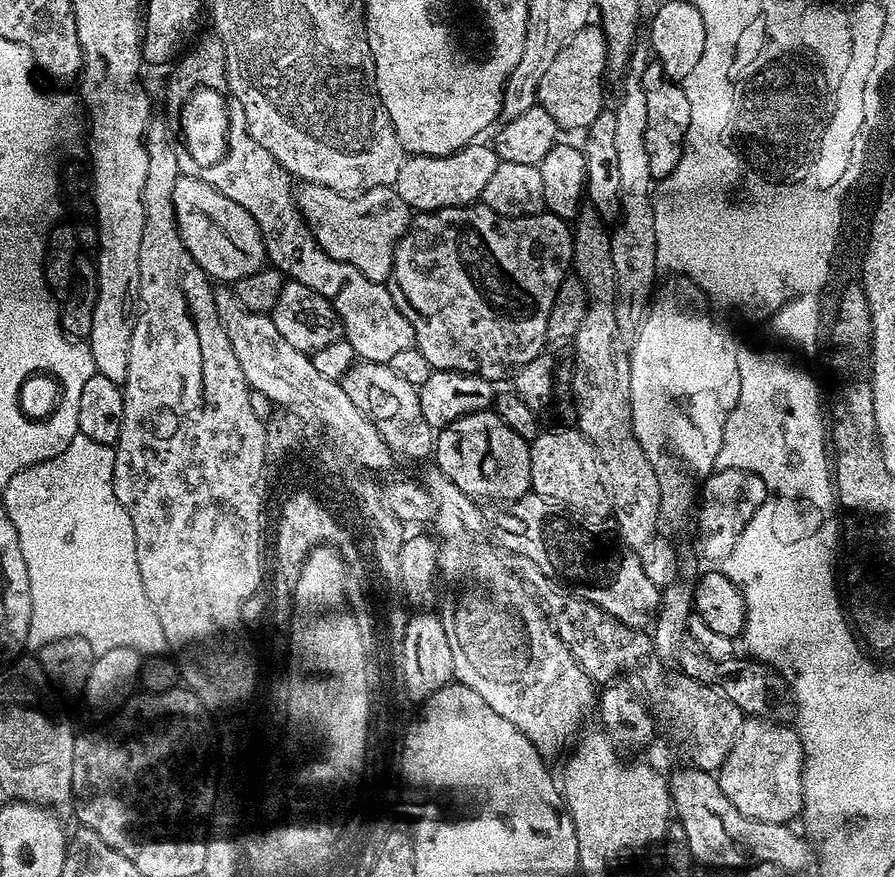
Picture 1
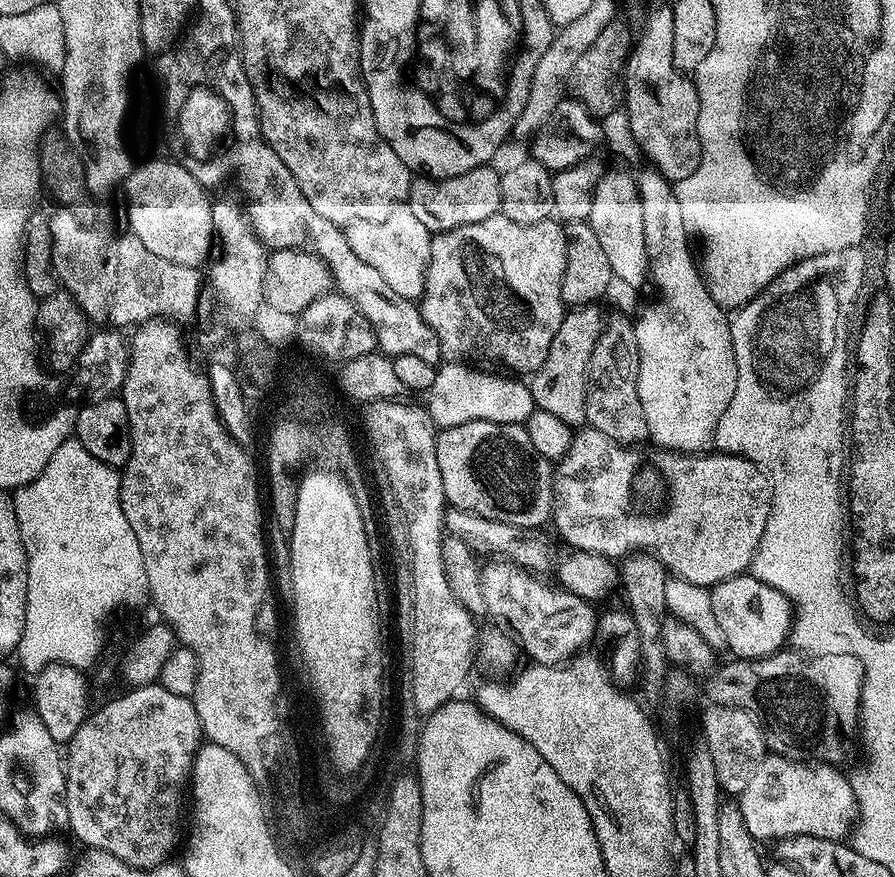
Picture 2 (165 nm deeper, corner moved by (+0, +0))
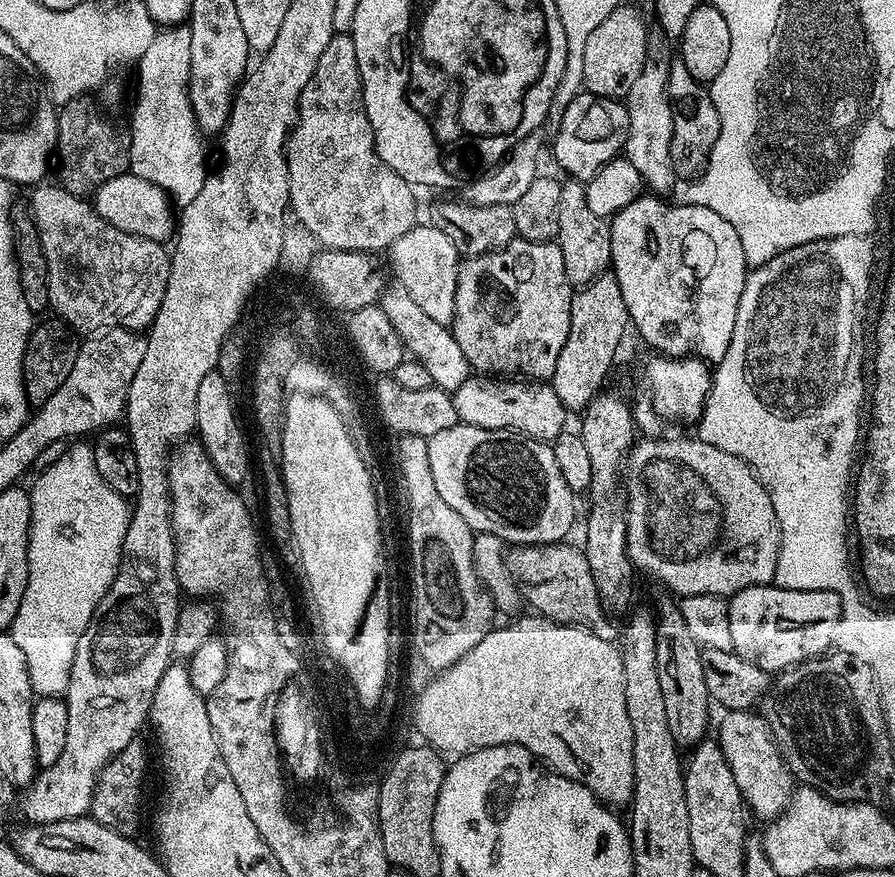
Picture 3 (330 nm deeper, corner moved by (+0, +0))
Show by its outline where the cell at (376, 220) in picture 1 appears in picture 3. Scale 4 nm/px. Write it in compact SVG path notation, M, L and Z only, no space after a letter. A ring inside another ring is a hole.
M420 222L391 244L386 255L392 259L395 283L404 288L406 294L418 302L419 308L434 318L434 322L451 325L456 317L456 275L461 262L454 242L450 242L450 238L446 238L435 224Z

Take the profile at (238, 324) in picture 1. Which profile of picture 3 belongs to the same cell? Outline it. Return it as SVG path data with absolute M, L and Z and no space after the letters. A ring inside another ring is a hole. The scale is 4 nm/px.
M48 183L31 189L30 207L38 226L42 254L46 254L46 282L51 311L56 311L61 316L57 317L77 333L95 334L106 328L147 329L158 314L158 306L168 285L169 249L158 241L116 229L93 211L87 199L66 191L59 183Z

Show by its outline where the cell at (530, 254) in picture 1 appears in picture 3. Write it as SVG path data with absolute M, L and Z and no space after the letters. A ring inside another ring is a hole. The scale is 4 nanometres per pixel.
M515 239L493 252L461 259L456 275L456 317L450 325L452 337L466 354L469 369L500 378L523 378L533 382L551 381L558 354L570 334L573 285L566 278L562 250L555 242Z

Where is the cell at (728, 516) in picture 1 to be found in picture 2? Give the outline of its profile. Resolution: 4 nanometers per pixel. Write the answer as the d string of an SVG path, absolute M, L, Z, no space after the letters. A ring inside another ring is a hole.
M587 426L581 427L575 433L570 442L570 448L564 456L555 461L552 474L552 519L556 524L556 532L568 543L571 549L579 552L594 552L603 556L623 558L633 552L645 550L657 556L669 573L681 576L688 582L694 582L694 586L702 586L711 589L713 584L722 582L726 578L734 578L747 573L752 566L752 559L758 550L758 542L762 538L762 530L766 530L766 518L770 518L772 509L772 479L763 468L758 467L741 456L729 456L727 454L689 454L687 452L673 452L671 450L652 450L648 460L639 456L635 447L614 442L614 438L606 438L598 430Z

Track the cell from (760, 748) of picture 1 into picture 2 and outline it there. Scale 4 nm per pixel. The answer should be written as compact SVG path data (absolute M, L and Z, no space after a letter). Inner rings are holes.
M765 755L750 774L746 788L739 792L738 803L746 830L750 830L758 842L774 842L798 834L831 840L844 840L849 835L856 816L856 799L851 779L845 773L843 776L839 767L800 760Z

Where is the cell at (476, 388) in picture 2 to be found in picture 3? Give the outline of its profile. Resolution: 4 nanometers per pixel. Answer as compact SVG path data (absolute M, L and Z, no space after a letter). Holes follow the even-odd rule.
M470 374L462 386L452 393L452 402L459 423L486 430L521 432L535 440L551 442L565 431L566 413L551 383L523 378L497 378L492 374Z

